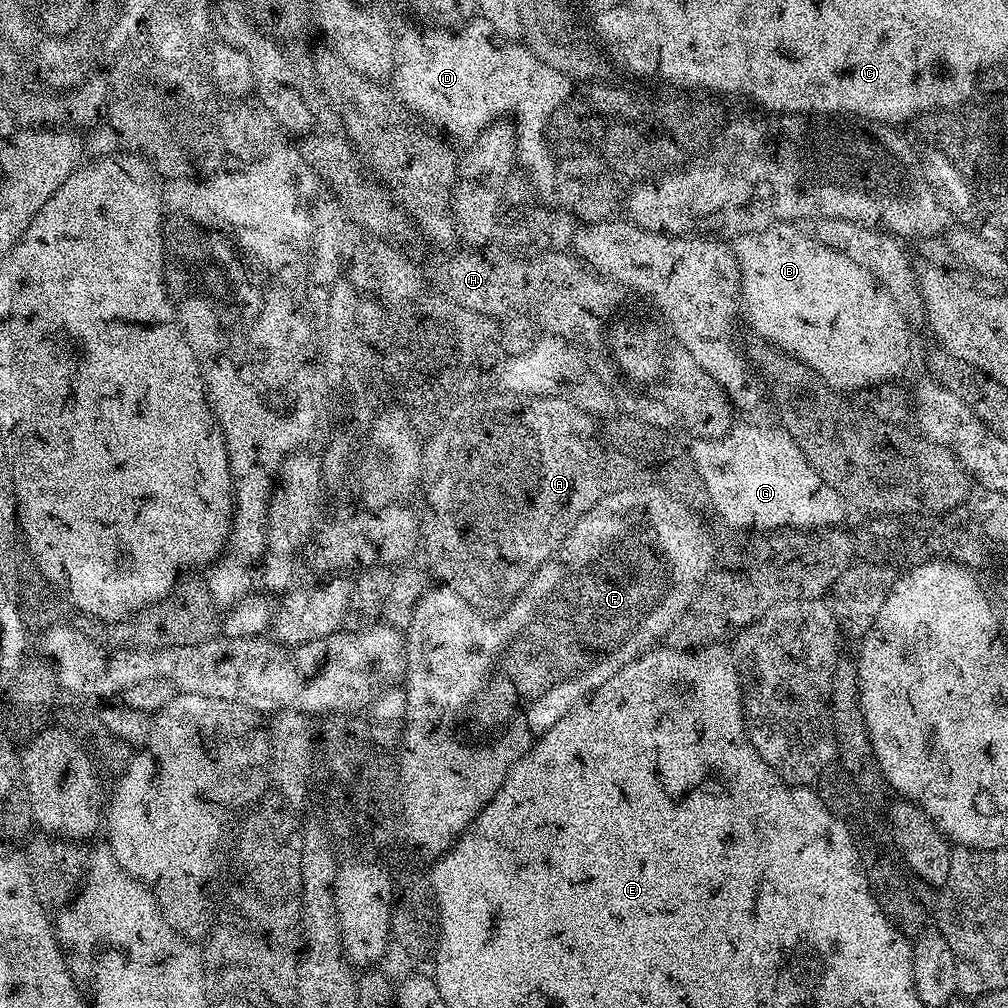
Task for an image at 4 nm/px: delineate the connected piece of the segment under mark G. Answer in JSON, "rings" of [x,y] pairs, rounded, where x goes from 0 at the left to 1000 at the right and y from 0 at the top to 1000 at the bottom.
{"rings":[[[731,420],[711,437],[690,437],[688,442],[686,441],[685,447],[698,479],[701,499],[742,520],[763,520],[761,523],[766,526],[816,526],[836,521],[838,497],[808,467],[804,458],[800,458],[796,446],[792,446],[792,438],[788,438],[777,424],[769,424],[753,425],[750,421]]]}

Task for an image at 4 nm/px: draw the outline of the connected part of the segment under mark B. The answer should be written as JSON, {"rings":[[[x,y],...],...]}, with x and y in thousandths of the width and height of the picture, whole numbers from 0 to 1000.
{"rings":[[[786,220],[767,222],[764,226],[757,226],[754,230],[747,230],[744,234],[733,235],[729,239],[728,249],[730,259],[734,265],[734,294],[736,295],[736,310],[742,313],[742,321],[751,330],[753,336],[763,338],[770,342],[775,349],[782,350],[787,357],[794,357],[804,367],[813,371],[813,375],[834,391],[849,391],[854,385],[860,385],[865,379],[873,379],[878,376],[880,369],[893,369],[901,361],[901,341],[897,338],[898,314],[889,307],[889,301],[883,297],[881,291],[869,281],[861,272],[860,266],[851,264],[839,252],[831,252],[825,246],[813,241],[813,238],[793,230],[791,223]]]}

